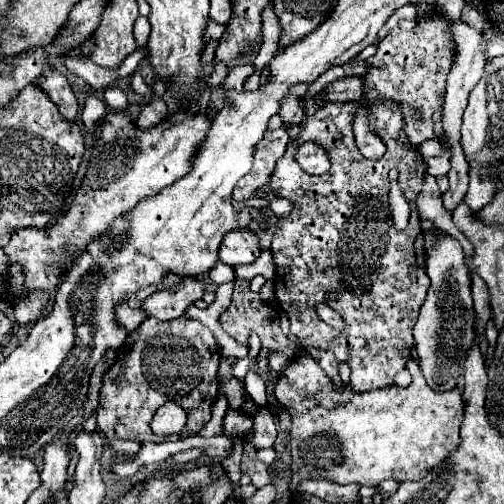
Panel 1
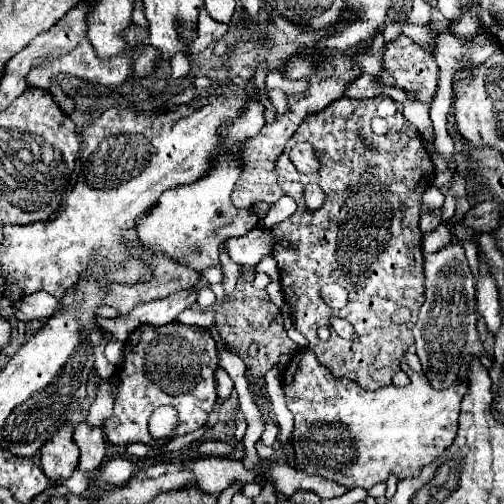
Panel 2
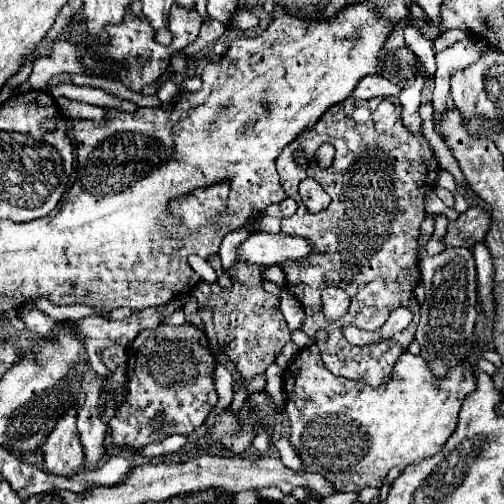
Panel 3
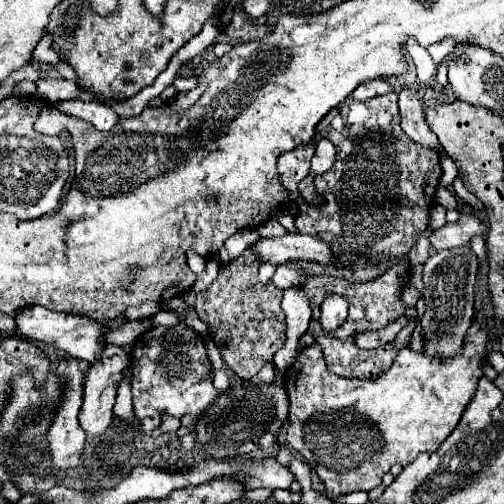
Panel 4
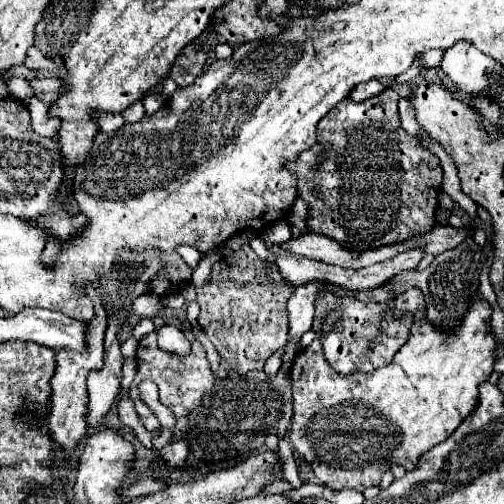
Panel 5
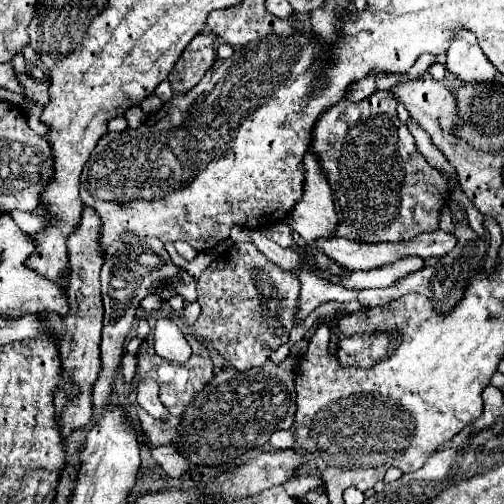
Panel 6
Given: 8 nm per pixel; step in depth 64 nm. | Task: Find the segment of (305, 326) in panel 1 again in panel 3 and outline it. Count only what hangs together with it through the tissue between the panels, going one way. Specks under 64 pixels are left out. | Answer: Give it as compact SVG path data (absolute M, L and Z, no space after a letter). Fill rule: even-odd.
M348 98L336 104L336 108L328 108L328 112L324 112L324 116L320 116L320 120L300 136L300 140L288 144L288 148L284 148L276 158L280 184L284 192L298 202L296 214L282 220L282 234L304 236L304 240L312 244L312 256L280 264L286 274L286 290L304 308L300 330L312 340L318 328L328 330L328 340L320 344L326 368L334 376L360 380L372 388L378 388L388 380L388 376L392 376L398 356L404 354L414 340L420 316L420 304L414 294L420 282L420 222L426 214L424 198L436 186L440 170L428 142L404 128L400 112L402 108L396 98ZM324 142L332 144L336 150L328 168L316 166L316 152ZM294 150L306 152L310 158L308 170L302 170L294 162ZM296 170L302 170L302 174L298 176ZM308 176L316 178L330 196L330 206L316 214L308 212L298 194L298 184ZM326 286L342 286L342 290L350 294L348 314L338 324L326 320L322 312L320 292ZM400 306L410 308L414 320L408 328L388 340L368 346L352 346L340 332L344 324L376 332L384 326L390 312Z

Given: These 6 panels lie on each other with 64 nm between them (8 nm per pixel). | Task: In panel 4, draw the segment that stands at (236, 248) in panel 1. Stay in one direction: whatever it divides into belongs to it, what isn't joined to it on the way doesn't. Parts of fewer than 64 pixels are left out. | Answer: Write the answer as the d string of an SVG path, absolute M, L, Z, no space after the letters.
M284 234L278 238L260 238L250 246L260 262L284 264L290 260L312 260L320 264L334 264L332 250L326 242L306 234Z

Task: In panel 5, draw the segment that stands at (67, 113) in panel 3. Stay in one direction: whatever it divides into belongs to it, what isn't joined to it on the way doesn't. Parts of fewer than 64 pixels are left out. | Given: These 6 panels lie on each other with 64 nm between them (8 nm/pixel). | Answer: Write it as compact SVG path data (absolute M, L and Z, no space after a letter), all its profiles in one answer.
M96 112L96 124L102 132L114 132L124 124L124 118L112 112Z

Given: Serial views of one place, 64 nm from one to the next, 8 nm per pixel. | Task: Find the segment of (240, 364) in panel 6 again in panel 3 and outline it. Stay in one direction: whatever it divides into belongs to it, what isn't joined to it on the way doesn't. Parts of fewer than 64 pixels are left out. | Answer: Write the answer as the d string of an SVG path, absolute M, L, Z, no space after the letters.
M236 260L230 274L234 286L230 290L222 290L220 294L212 294L206 308L212 308L212 322L222 352L236 362L238 374L250 380L276 362L276 356L282 352L284 344L290 342L290 330L278 308L278 298L262 288L256 264Z

